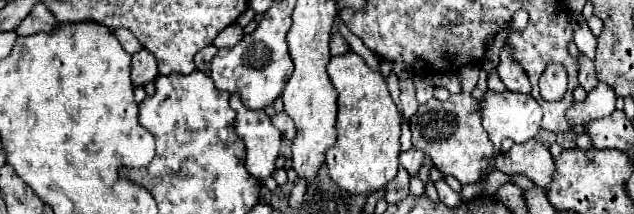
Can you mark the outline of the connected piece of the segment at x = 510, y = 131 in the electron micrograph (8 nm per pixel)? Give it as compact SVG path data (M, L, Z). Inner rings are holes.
M488 91L486 99L480 103L480 113L482 113L482 125L490 135L490 141L494 143L494 157L490 171L495 169L494 161L500 153L500 141L504 137L510 137L514 143L526 143L536 137L540 129L540 119L542 119L542 107L532 99L532 95L520 95L520 93L494 93Z

